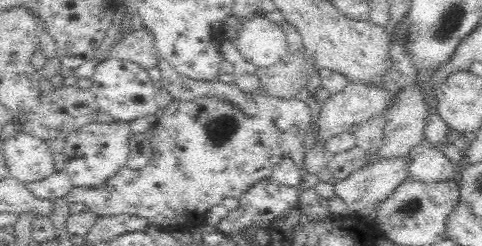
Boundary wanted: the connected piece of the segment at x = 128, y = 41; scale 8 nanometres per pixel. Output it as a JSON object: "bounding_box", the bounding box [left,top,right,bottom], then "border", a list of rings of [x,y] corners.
{"bounding_box":[108,29,159,70],"border":[[[145,29],[130,33],[121,41],[112,43],[108,58],[131,61],[148,70],[156,66],[159,58],[154,50],[153,36]]]}

